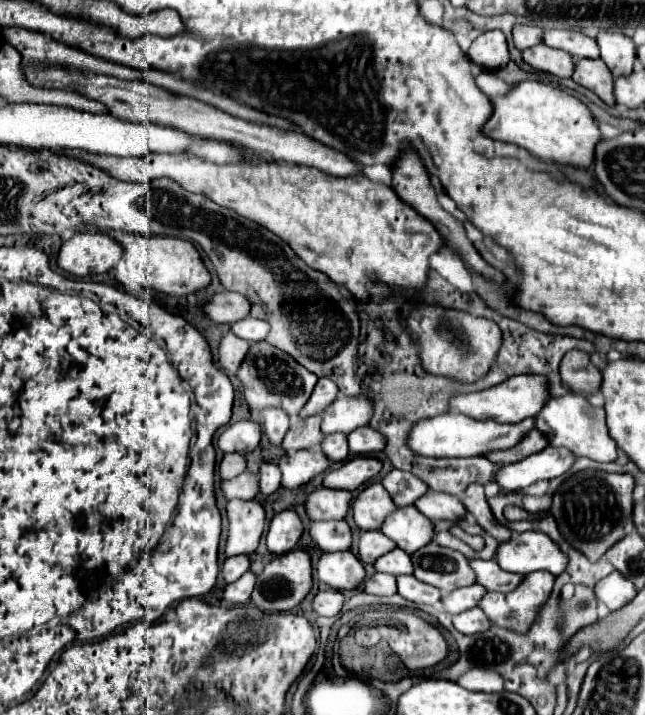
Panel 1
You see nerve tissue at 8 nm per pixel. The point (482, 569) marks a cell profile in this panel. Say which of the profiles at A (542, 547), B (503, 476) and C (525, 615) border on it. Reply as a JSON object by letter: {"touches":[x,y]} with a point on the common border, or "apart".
{"A":{"touches":[506,570]},"B":"apart","C":{"touches":[507,591]}}

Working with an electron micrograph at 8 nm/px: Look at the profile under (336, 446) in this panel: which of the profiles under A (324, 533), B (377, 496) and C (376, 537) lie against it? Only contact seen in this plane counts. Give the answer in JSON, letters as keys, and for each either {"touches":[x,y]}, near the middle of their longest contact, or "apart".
{"A":"apart","B":"apart","C":"apart"}

